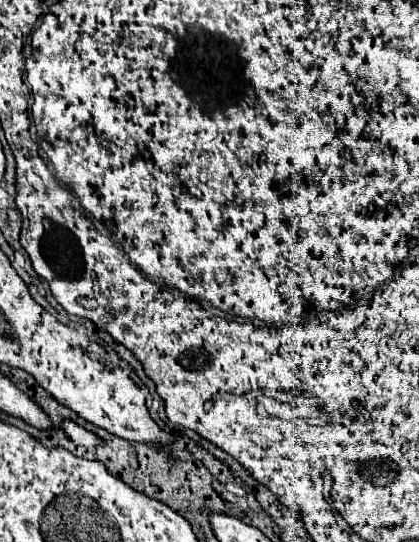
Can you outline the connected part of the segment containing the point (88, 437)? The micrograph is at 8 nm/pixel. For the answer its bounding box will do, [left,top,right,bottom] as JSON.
[62,420,102,448]

